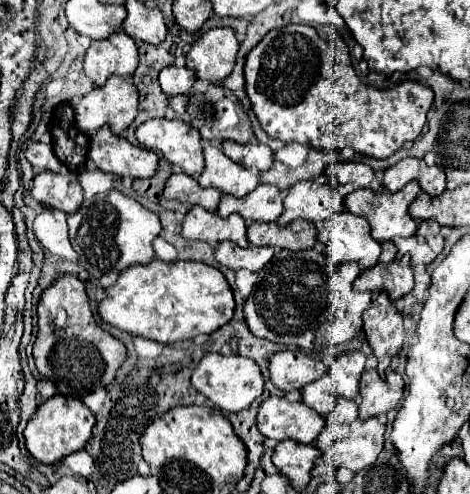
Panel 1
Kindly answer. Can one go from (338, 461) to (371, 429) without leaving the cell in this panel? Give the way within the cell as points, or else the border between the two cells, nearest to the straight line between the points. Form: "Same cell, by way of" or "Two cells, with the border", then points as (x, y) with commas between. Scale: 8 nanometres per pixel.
Same cell, by way of (367, 443)

